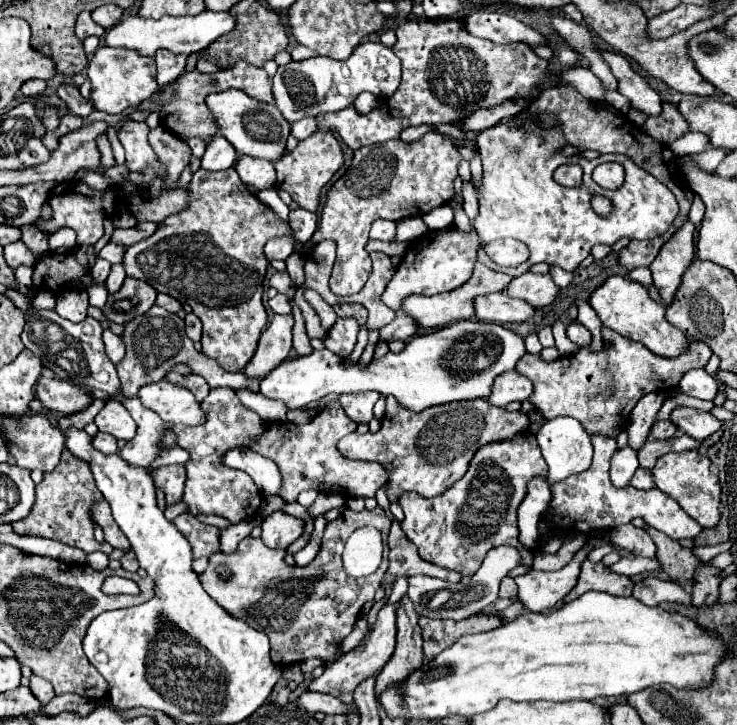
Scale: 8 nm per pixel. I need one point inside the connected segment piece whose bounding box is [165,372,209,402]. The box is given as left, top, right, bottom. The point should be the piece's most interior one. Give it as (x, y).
(197, 385)

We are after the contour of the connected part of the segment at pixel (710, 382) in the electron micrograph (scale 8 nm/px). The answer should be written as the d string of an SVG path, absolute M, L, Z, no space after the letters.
M695 368L693 372L685 372L679 388L685 394L701 398L701 400L713 400L717 394L717 382L711 374L705 372L705 368Z

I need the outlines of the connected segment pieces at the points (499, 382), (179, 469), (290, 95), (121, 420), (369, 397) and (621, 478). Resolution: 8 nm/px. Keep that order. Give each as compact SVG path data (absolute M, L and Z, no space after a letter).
M511 370L495 378L487 402L493 406L507 406L509 402L527 400L531 392L533 392L533 384L525 376Z
M185 464L177 466L161 466L151 472L155 488L165 492L165 502L167 504L177 504L181 502L183 496L183 484L187 480L185 476Z
M363 42L353 50L347 60L333 58L307 58L301 62L289 62L279 66L273 76L273 96L287 122L297 122L307 116L319 116L325 112L339 112L351 106L361 92L371 92L377 98L389 98L399 88L401 82L401 62L391 48L379 42Z
M109 400L105 404L105 408L95 416L95 424L101 432L113 434L117 440L131 440L137 430L129 410L117 400Z
M357 392L357 394L343 394L339 398L345 414L355 424L369 424L373 420L373 406L379 400L379 392Z
M623 448L617 450L611 458L611 484L615 488L627 488L635 470L639 468L637 462L637 452L633 448Z

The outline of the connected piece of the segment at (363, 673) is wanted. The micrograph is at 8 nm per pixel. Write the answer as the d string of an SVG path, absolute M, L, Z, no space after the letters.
M385 604L379 610L377 620L373 622L365 640L357 648L353 648L345 656L341 656L341 660L337 660L335 664L325 668L325 672L309 684L309 690L337 696L337 698L341 698L343 704L353 704L353 692L355 692L357 684L361 684L369 676L377 676L395 650L395 632L397 632L395 630L395 608L397 608L397 604Z

